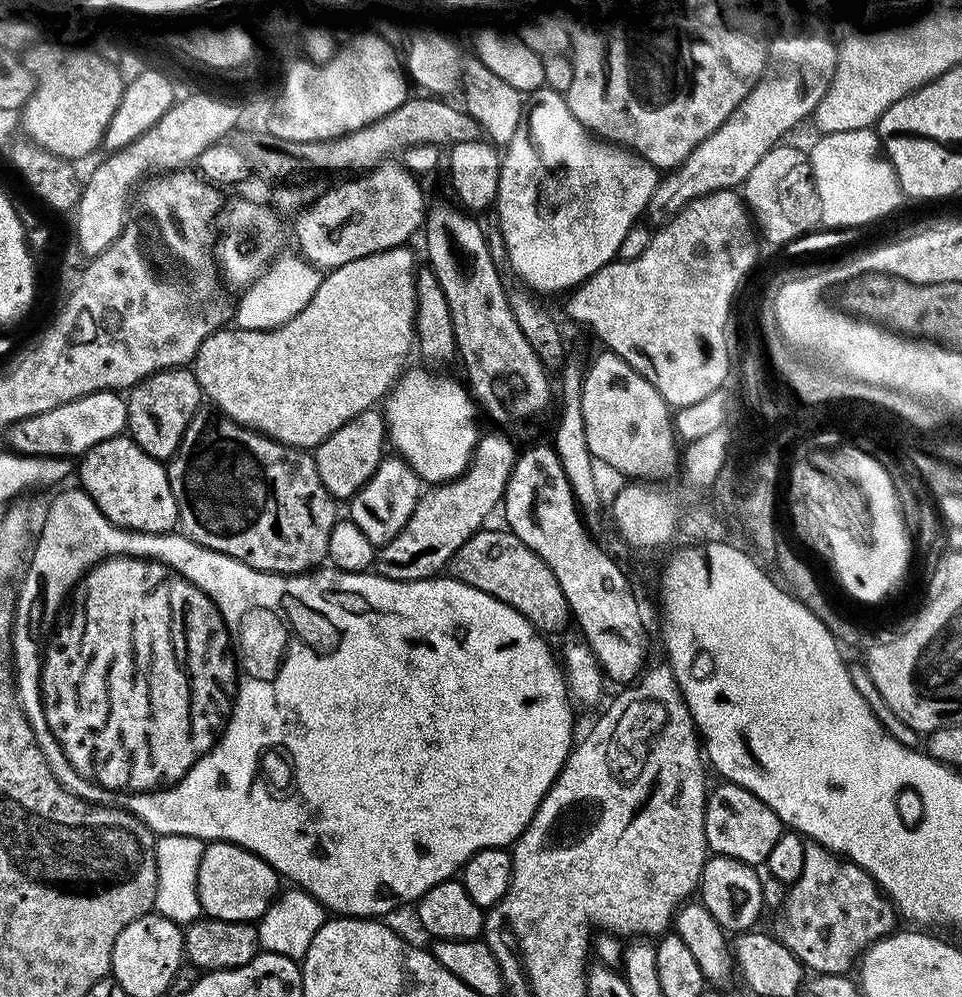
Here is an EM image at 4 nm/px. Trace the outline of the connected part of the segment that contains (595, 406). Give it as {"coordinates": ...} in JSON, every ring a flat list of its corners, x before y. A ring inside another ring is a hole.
{"coordinates":[[613,352,600,353,587,365,582,394,582,418,585,420,586,442,593,457,609,464,616,472,630,476,633,481,664,482,667,476,678,472,678,435,674,423,674,412,662,398,662,394,646,378]]}

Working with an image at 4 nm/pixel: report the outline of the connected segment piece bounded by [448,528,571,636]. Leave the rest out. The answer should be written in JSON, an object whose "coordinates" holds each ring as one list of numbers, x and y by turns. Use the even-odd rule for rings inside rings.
{"coordinates":[[483,528,474,533,450,559,448,572,453,579,506,602,542,634,551,636,570,624,571,612,558,578,541,556,530,550,511,529]]}

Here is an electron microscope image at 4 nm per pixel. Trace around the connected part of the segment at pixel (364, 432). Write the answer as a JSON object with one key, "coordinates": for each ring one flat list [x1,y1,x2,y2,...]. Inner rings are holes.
{"coordinates":[[370,407,362,414,350,418,350,422,338,426,338,430,330,434,330,438,316,445,314,455,318,474,324,480,330,495,340,502,351,501,356,491,378,470,381,460,386,455,384,444,386,448,388,439,388,426,384,422,383,411]]}

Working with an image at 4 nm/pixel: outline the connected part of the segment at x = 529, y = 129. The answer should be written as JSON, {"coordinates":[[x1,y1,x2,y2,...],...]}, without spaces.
{"coordinates":[[525,119,522,130,517,132,512,143,507,145,500,162,500,181,494,205,494,212,500,215,500,236,504,239,505,250,508,251,509,266,520,275,524,283,529,284,526,286,536,294,539,294,538,292,561,292,564,294,569,290,574,290,583,280,589,280,602,266,617,259,619,252,616,251,623,246,624,239,627,238,628,231,632,228,632,223,639,216,645,215,650,198,662,179,661,173,649,160,644,160,639,154,623,146,617,146,615,143,597,138,587,128,580,132,581,128,581,125,579,128,564,128,564,132,560,132,560,128,556,128,556,132,552,132,552,124,548,124,548,128,540,128,540,124,536,124,536,120]]}

